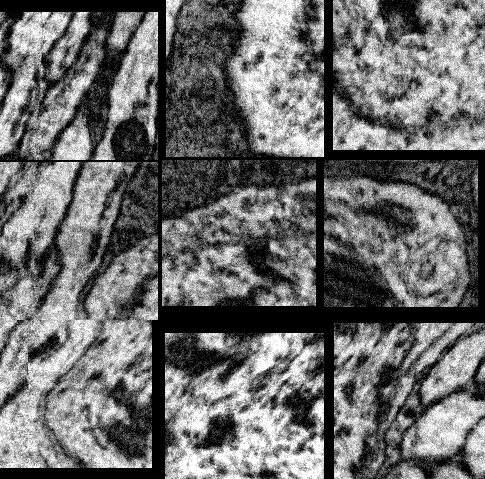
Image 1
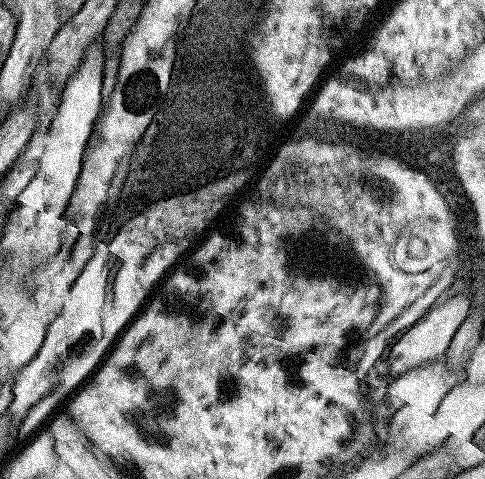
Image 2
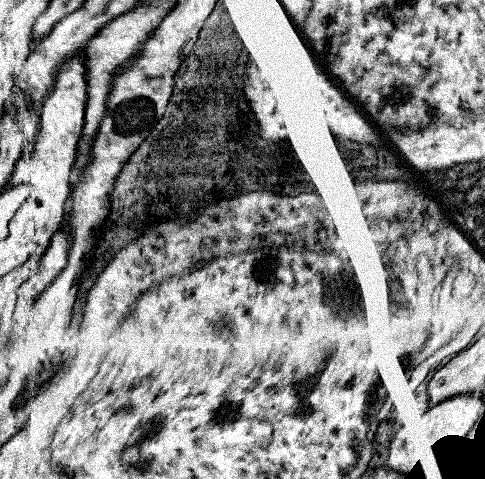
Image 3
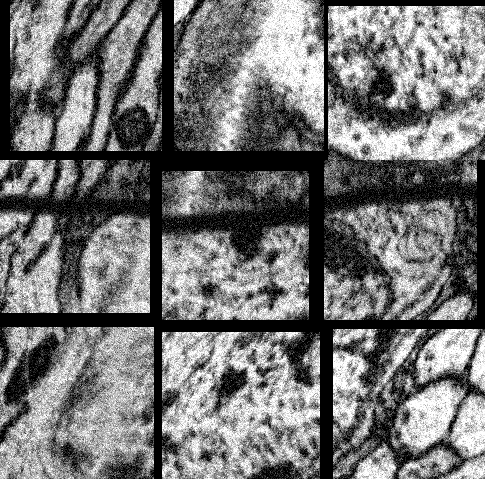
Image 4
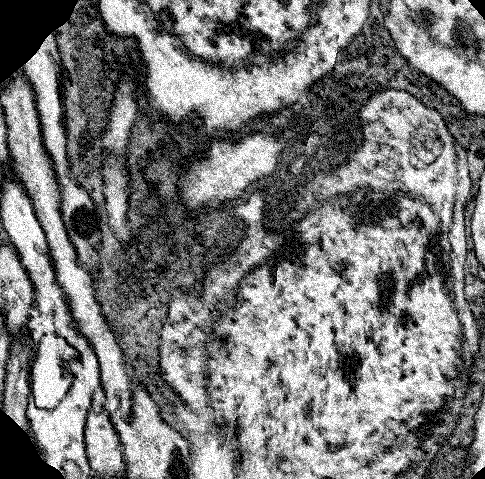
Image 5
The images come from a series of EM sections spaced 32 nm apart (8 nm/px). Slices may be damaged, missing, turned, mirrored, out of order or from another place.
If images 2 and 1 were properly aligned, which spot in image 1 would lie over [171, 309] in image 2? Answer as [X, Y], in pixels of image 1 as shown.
[180, 359]

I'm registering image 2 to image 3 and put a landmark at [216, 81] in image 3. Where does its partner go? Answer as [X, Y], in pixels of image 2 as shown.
[220, 50]

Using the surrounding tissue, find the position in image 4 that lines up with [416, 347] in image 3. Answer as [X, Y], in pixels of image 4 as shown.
[380, 309]

